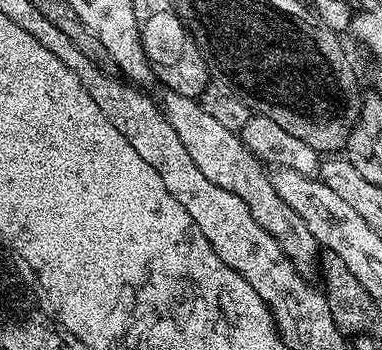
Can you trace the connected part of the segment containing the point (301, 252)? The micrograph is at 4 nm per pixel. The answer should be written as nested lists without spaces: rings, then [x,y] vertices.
[[[168,92],[163,95],[162,109],[170,128],[178,132],[178,140],[182,140],[186,152],[190,155],[190,160],[194,160],[194,165],[206,175],[206,180],[218,184],[218,188],[226,188],[226,192],[234,192],[234,196],[240,197],[242,202],[250,208],[250,213],[254,215],[254,220],[278,240],[278,246],[286,256],[298,268],[298,272],[308,276],[317,269],[318,259],[322,253],[322,247],[314,240],[310,233],[310,228],[306,228],[302,216],[274,192],[274,184],[269,171],[259,158],[255,158],[252,153],[244,147],[244,141],[240,139],[237,131],[226,128],[219,120],[214,120],[214,116],[206,113],[206,108],[202,108],[199,101],[186,96]]]

